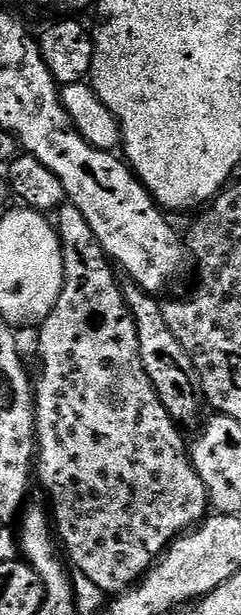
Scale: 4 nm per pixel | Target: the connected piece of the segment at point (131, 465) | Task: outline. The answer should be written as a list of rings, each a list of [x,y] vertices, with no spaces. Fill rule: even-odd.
[[[66,202],[56,214],[56,226],[64,226],[64,234],[60,238],[61,244],[61,254],[62,260],[64,261],[65,268],[65,278],[64,283],[62,284],[61,295],[58,296],[58,302],[54,305],[53,311],[50,312],[48,316],[46,316],[43,321],[39,323],[38,328],[40,328],[40,366],[44,369],[44,375],[39,379],[38,377],[34,382],[34,401],[36,403],[36,444],[38,447],[38,461],[35,463],[34,470],[38,475],[38,482],[40,478],[40,482],[44,485],[44,490],[46,493],[52,497],[52,506],[51,509],[54,511],[54,518],[57,523],[60,522],[65,526],[68,531],[64,534],[64,542],[62,538],[63,547],[66,549],[67,555],[68,552],[72,556],[71,565],[75,567],[79,573],[84,574],[88,580],[94,580],[94,584],[98,584],[98,588],[102,588],[102,592],[105,596],[119,596],[124,593],[124,591],[128,590],[130,587],[135,586],[137,582],[140,581],[141,578],[144,577],[145,574],[148,573],[149,570],[152,569],[153,566],[156,565],[160,560],[161,554],[164,553],[165,550],[168,549],[168,545],[173,542],[175,538],[180,537],[181,534],[191,531],[193,528],[200,525],[201,522],[204,521],[206,515],[210,510],[210,503],[208,500],[208,493],[206,492],[206,488],[202,484],[202,480],[198,476],[198,472],[192,466],[192,459],[190,457],[189,447],[186,445],[186,438],[184,442],[184,438],[180,433],[182,433],[181,427],[175,422],[171,416],[166,412],[166,408],[162,404],[162,400],[158,400],[158,396],[154,392],[154,388],[150,384],[150,376],[146,376],[146,368],[142,368],[142,356],[138,352],[138,328],[134,328],[134,320],[132,319],[132,313],[130,312],[130,308],[126,304],[126,300],[124,299],[124,291],[122,289],[121,279],[116,279],[116,274],[112,271],[114,269],[113,263],[110,261],[109,256],[106,251],[99,244],[98,238],[96,238],[94,232],[92,232],[92,228],[90,228],[89,222],[86,220],[84,216],[82,216],[82,212],[78,211],[76,205]]]

